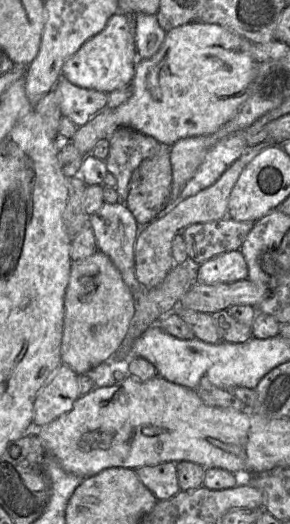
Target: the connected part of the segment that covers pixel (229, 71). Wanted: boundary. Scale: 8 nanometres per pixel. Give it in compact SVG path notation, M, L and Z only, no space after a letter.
M199 21L166 32L158 52L137 62L131 82L133 94L127 102L114 109L117 127L130 128L171 147L180 139L213 134L236 115L247 98L257 68L250 55L251 44L246 38L218 24Z

